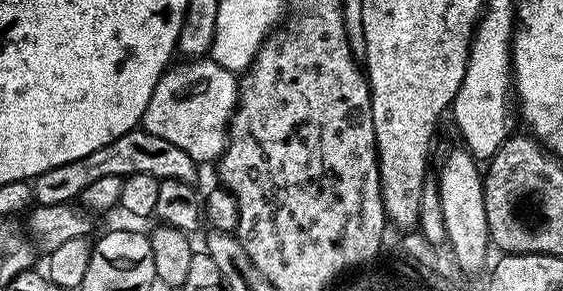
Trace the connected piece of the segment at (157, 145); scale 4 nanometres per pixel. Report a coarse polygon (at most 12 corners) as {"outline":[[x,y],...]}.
{"outline":[[144,131],[33,180],[38,206],[76,200],[98,179],[149,173],[196,184],[199,165]]}

